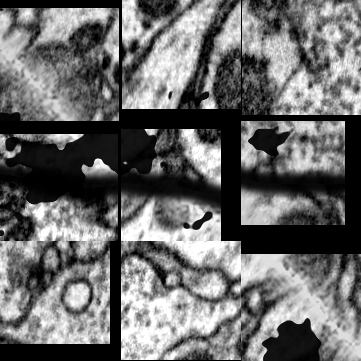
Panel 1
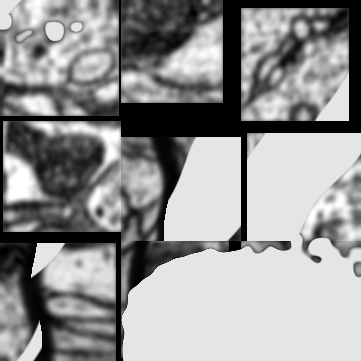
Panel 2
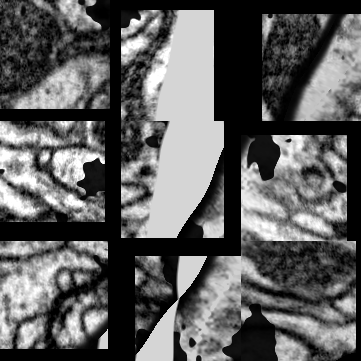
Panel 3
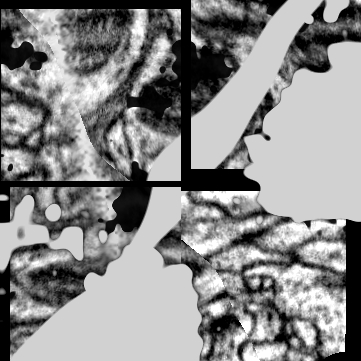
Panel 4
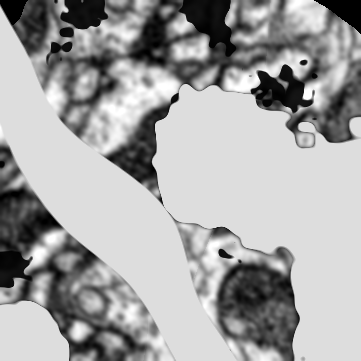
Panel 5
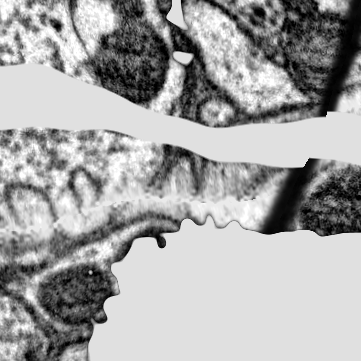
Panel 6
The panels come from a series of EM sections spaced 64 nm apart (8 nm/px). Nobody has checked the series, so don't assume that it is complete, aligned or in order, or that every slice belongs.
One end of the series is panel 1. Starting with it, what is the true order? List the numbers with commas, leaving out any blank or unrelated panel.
1, 6, 2, 5, 3, 4

